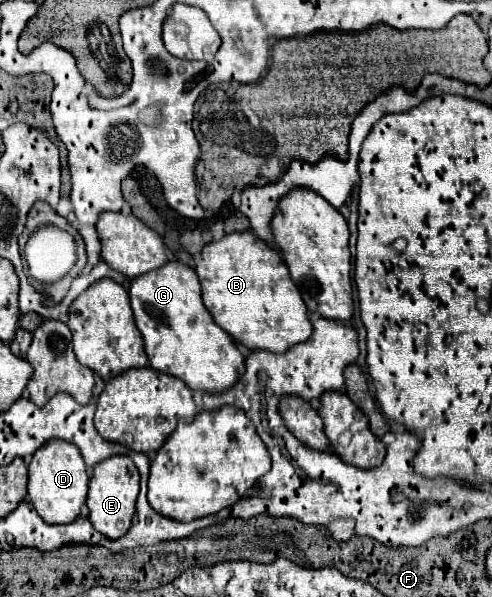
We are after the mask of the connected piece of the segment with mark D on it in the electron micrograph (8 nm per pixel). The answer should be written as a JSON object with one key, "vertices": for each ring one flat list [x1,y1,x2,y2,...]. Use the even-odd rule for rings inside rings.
{"vertices":[[49,440,43,444,29,462,29,484,27,494,37,514,49,524,69,524,81,514,81,506,87,498,87,466,81,460,81,452,65,440]]}

